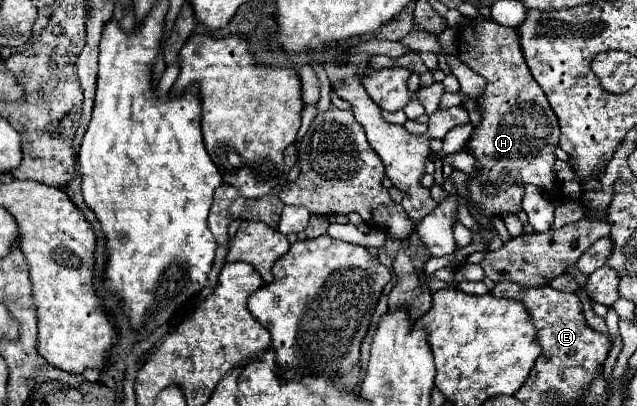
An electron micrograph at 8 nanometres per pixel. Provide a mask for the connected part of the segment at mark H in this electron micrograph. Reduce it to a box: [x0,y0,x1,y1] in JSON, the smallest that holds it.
[457,17,561,225]

